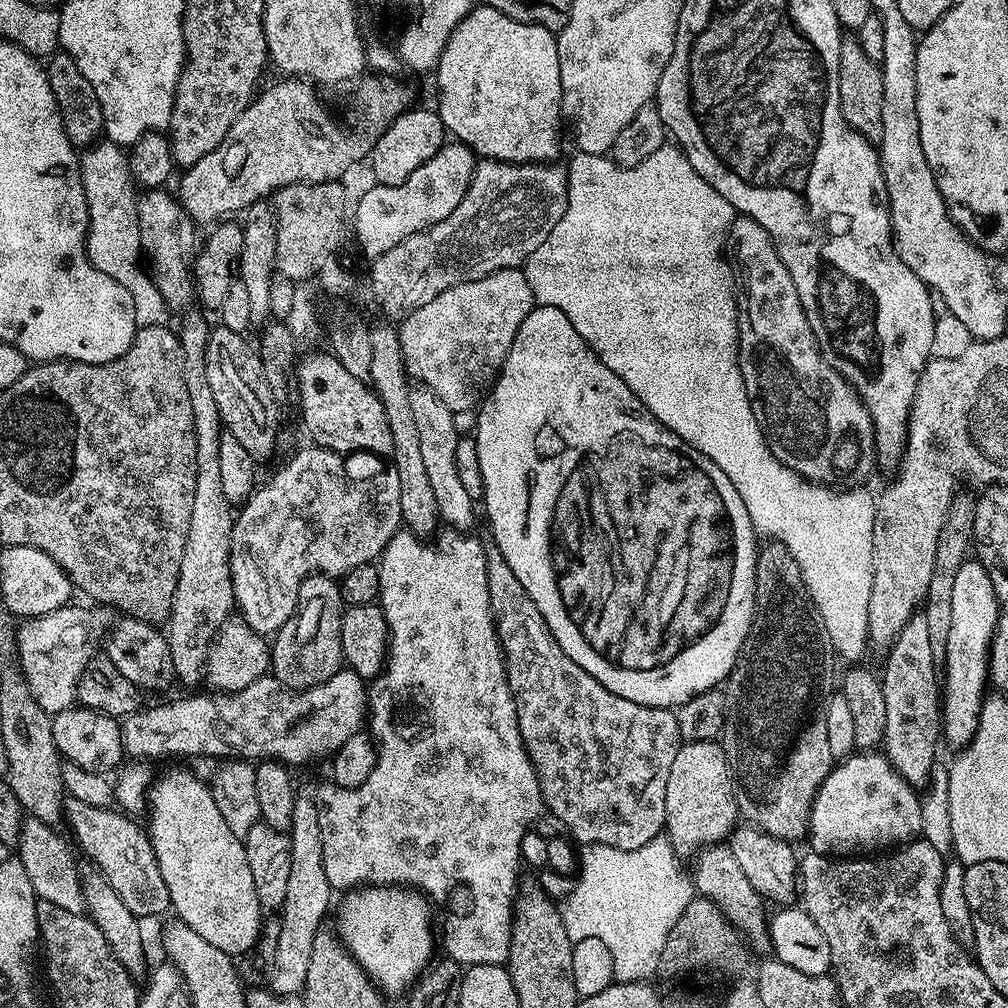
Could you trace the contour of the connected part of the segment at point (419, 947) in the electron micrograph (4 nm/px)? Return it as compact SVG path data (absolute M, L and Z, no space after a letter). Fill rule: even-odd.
M370 884L345 891L339 897L334 931L358 966L371 978L385 997L403 997L424 969L433 963L433 905L423 892L407 886ZM412 948L412 960L407 952Z

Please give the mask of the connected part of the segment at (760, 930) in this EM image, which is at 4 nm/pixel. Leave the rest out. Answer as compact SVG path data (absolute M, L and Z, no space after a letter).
M721 842L701 847L694 863L696 863L695 891L707 900L713 900L720 907L722 914L744 937L753 953L764 951L767 953L772 947L772 939L768 937L770 920L766 912L764 916L765 901L756 893L754 886L750 886L746 874L742 874L742 869L738 866L738 861L734 859L734 854L727 843Z

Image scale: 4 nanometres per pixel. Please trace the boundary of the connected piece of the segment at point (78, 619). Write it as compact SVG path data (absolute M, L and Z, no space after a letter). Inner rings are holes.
M65 606L45 616L25 619L16 629L18 667L38 706L50 714L71 708L77 703L76 687L82 670L92 659L97 651L96 643L99 640L101 643L106 632L102 613L72 607Z

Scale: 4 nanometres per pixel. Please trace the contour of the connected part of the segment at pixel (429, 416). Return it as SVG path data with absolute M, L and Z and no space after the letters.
M412 386L409 390L411 413L418 429L418 443L422 450L422 462L426 466L426 475L430 477L430 487L434 489L434 502L438 502L441 521L449 528L457 530L471 529L478 516L477 501L472 500L461 483L455 465L455 454L462 432L456 429L457 417L446 408L445 403L425 386Z

